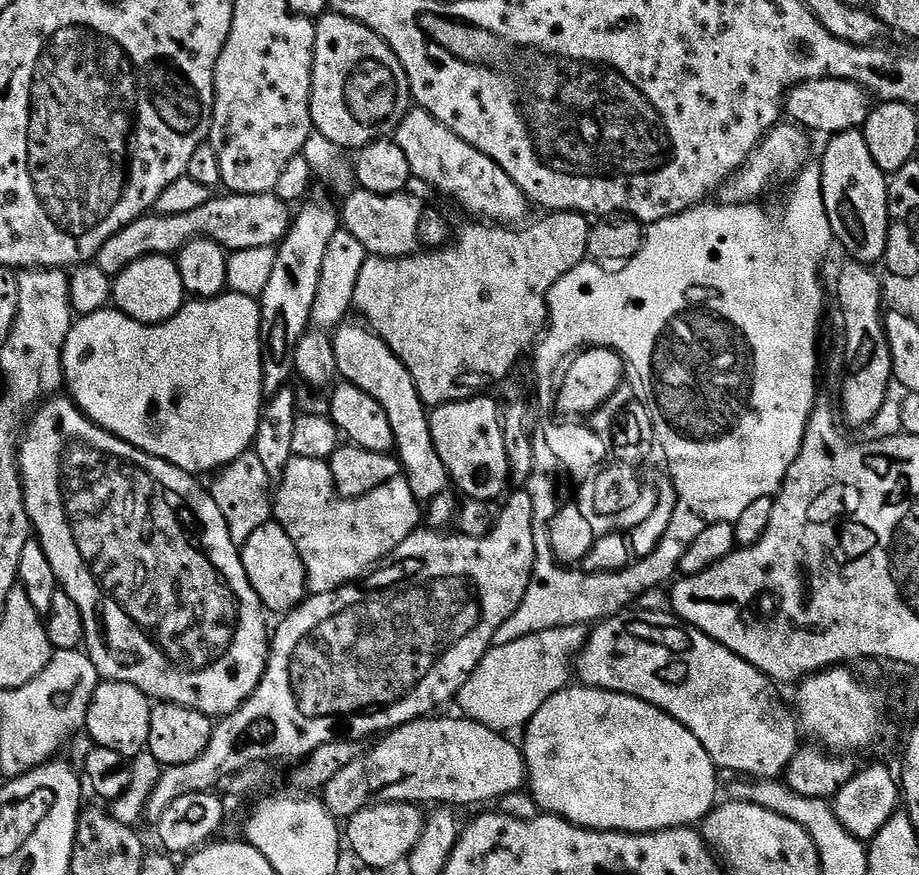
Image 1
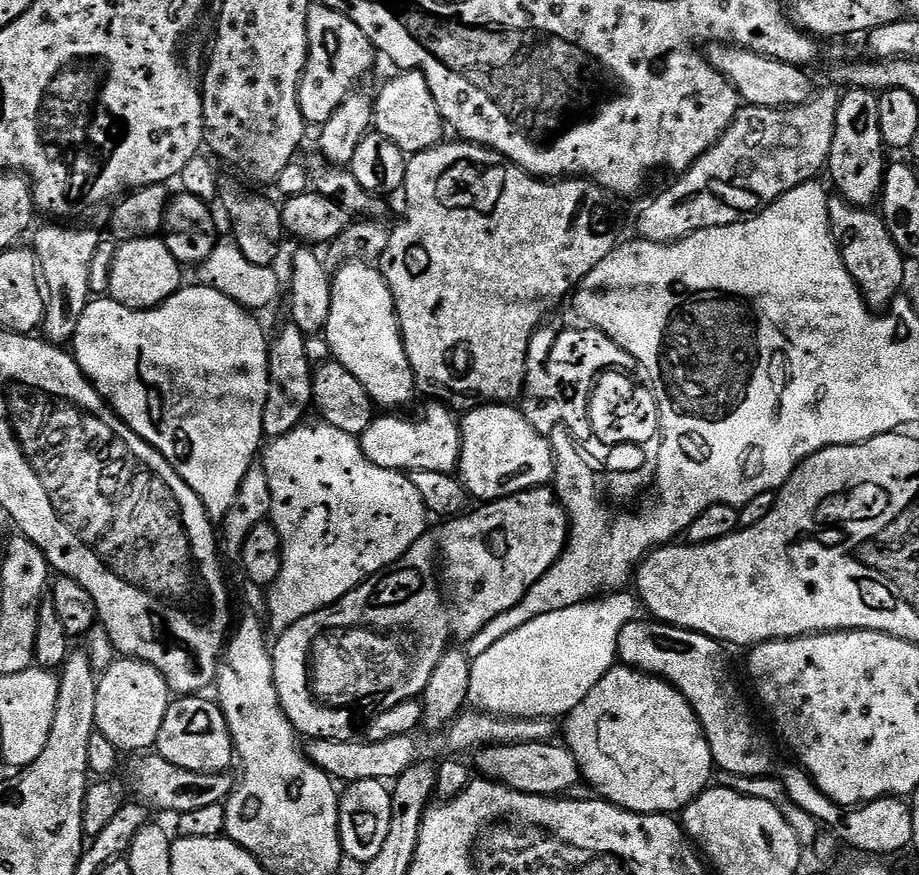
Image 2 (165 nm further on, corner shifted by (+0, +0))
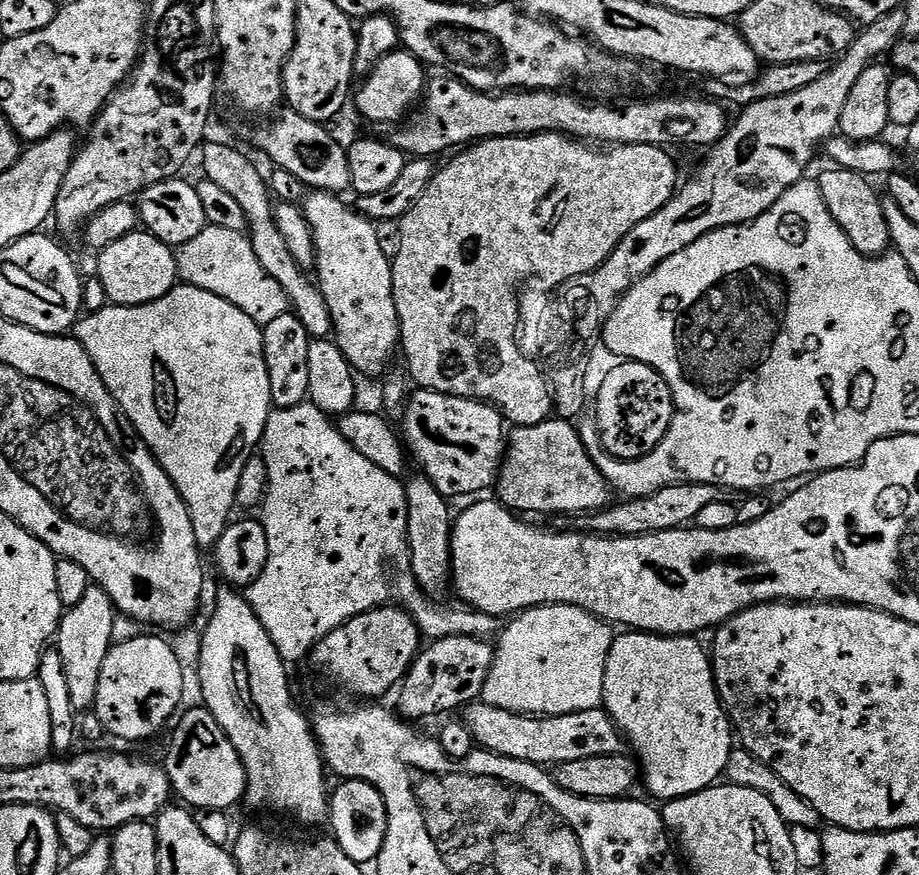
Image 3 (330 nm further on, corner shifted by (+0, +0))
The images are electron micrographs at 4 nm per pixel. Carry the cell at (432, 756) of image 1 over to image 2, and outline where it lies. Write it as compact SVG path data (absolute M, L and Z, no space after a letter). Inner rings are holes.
M526 742L525 744L490 744L475 753L479 775L516 792L531 796L563 797L576 783L581 783L580 767L574 754L560 742Z

